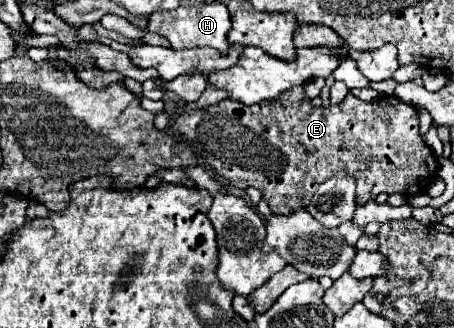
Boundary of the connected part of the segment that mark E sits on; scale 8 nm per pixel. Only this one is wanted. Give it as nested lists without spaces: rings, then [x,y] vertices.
[[[315,78],[302,86],[294,86],[278,100],[262,100],[262,104],[238,104],[236,100],[222,100],[214,106],[178,114],[176,120],[170,124],[180,138],[194,144],[200,150],[200,158],[204,166],[214,174],[214,178],[222,180],[224,186],[230,190],[246,190],[258,188],[262,198],[268,202],[272,214],[288,216],[296,210],[302,210],[310,204],[312,194],[318,186],[338,174],[346,172],[356,180],[356,206],[374,200],[380,192],[386,194],[402,194],[404,198],[416,196],[426,192],[438,174],[438,158],[428,148],[424,138],[418,130],[418,112],[414,106],[398,100],[396,96],[376,98],[374,102],[362,102],[354,94],[348,94],[342,104],[332,104],[330,108],[316,108],[312,100],[320,95],[325,86],[325,79]]]

